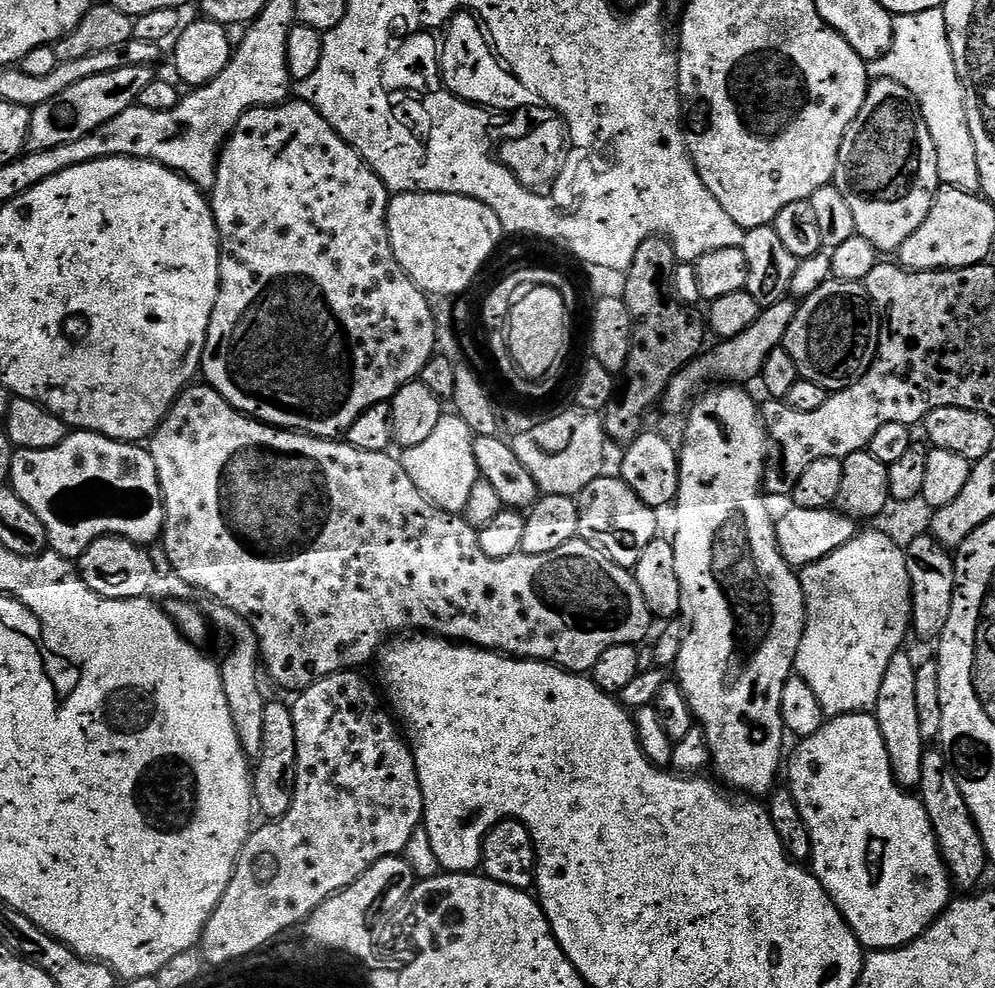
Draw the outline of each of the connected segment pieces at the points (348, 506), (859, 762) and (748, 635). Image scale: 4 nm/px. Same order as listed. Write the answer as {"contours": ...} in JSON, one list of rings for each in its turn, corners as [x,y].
{"contours":[[[[189,386],[181,392],[171,410],[165,414],[164,421],[150,437],[154,470],[158,474],[164,499],[162,547],[176,580],[180,579],[182,583],[200,592],[209,592],[215,603],[226,605],[234,610],[234,614],[248,621],[260,641],[260,659],[266,669],[267,679],[269,676],[278,687],[285,688],[291,694],[306,691],[324,676],[363,669],[363,664],[370,663],[372,659],[373,663],[385,647],[384,639],[388,632],[431,634],[442,640],[482,648],[485,652],[498,652],[517,660],[540,660],[543,664],[554,664],[565,672],[588,674],[594,662],[598,662],[598,658],[602,658],[610,646],[639,645],[654,625],[652,611],[646,606],[646,598],[642,598],[642,590],[638,590],[635,575],[629,569],[615,564],[607,554],[590,546],[585,540],[571,540],[550,554],[527,556],[525,552],[519,551],[510,558],[491,560],[482,554],[479,531],[463,515],[444,512],[431,504],[420,493],[418,486],[410,482],[410,474],[406,474],[395,455],[392,457],[388,452],[358,450],[336,438],[308,436],[304,432],[261,424],[259,420],[227,404],[210,386],[196,387]]],[[[873,727],[871,731],[867,732],[864,728],[848,728],[845,732],[832,732],[828,737],[823,731],[803,737],[797,743],[800,745],[793,752],[791,749],[790,759],[786,764],[786,776],[788,772],[786,787],[791,792],[798,810],[802,814],[802,822],[806,822],[806,826],[810,830],[810,838],[812,839],[810,871],[812,875],[820,877],[821,884],[828,891],[828,897],[834,902],[836,909],[843,914],[844,921],[851,926],[853,934],[860,939],[861,945],[868,950],[883,950],[885,948],[900,948],[903,944],[909,944],[910,941],[918,938],[926,931],[952,903],[954,885],[951,876],[948,875],[948,867],[940,856],[940,843],[936,840],[936,832],[932,829],[932,823],[926,814],[924,804],[919,795],[909,794],[896,783],[890,766],[890,758],[886,754],[886,742],[882,738],[882,730]]],[[[720,386],[717,388],[720,388],[717,392],[706,393],[707,391],[705,391],[691,405],[686,416],[688,425],[684,428],[684,445],[681,443],[678,448],[680,453],[680,493],[677,494],[674,504],[674,509],[676,508],[676,536],[671,537],[671,542],[674,546],[674,567],[678,569],[678,586],[682,586],[683,611],[686,616],[688,612],[687,619],[690,621],[690,627],[686,634],[686,642],[682,642],[682,654],[678,654],[674,672],[677,672],[675,675],[678,677],[680,689],[684,691],[684,697],[688,699],[688,705],[692,707],[692,715],[696,717],[697,725],[703,728],[705,738],[708,740],[709,750],[712,752],[711,767],[716,768],[717,772],[715,775],[729,789],[737,788],[740,791],[737,793],[747,794],[752,798],[764,798],[777,787],[776,775],[779,772],[781,775],[782,761],[786,756],[786,748],[784,752],[786,733],[782,722],[782,686],[786,686],[789,676],[794,672],[798,646],[802,642],[804,633],[804,624],[808,621],[808,607],[804,605],[804,591],[800,585],[797,569],[788,564],[786,558],[782,558],[780,553],[780,547],[776,541],[776,520],[774,515],[772,516],[771,510],[768,509],[767,502],[769,503],[769,501],[765,499],[764,470],[770,455],[770,441],[768,429],[764,426],[761,405],[758,400],[756,404],[755,398],[750,393],[743,392],[745,390],[743,387]]]]}

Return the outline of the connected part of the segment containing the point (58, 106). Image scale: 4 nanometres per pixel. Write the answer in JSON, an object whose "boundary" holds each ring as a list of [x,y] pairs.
{"boundary":[[[139,64],[110,70],[106,74],[94,74],[94,78],[82,78],[82,82],[69,86],[67,90],[62,90],[62,94],[50,98],[50,102],[31,109],[27,151],[54,150],[54,146],[78,142],[78,138],[94,134],[98,126],[106,126],[110,118],[118,118],[122,110],[137,107],[142,90],[146,90],[146,86],[150,86],[154,79],[152,71],[149,65]]]}

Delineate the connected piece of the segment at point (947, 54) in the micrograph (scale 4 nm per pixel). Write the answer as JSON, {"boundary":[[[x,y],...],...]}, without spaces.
{"boundary":[[[931,8],[918,14],[902,14],[893,19],[892,25],[894,42],[882,58],[868,64],[869,81],[893,80],[902,82],[902,86],[910,90],[930,130],[930,138],[934,138],[940,183],[979,193],[978,154],[974,150],[974,134],[970,134],[970,122],[966,118],[964,87],[956,73],[954,54],[950,50],[944,9]]]}

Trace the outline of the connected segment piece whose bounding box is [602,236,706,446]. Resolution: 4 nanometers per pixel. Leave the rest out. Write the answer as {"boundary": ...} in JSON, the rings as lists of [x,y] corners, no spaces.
{"boundary":[[[652,236],[642,246],[638,246],[638,254],[634,254],[634,262],[630,262],[624,280],[624,292],[622,299],[632,315],[632,348],[628,352],[628,361],[622,373],[628,385],[619,389],[618,395],[608,403],[603,413],[604,435],[619,446],[627,446],[639,438],[645,431],[644,419],[652,407],[659,405],[664,398],[664,392],[670,386],[670,382],[697,356],[705,351],[704,332],[706,336],[706,320],[703,315],[696,313],[695,307],[682,303],[672,290],[672,279],[677,266],[676,252],[672,249],[672,243],[663,236]]]}

